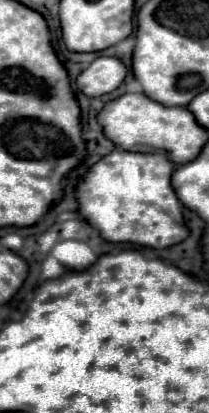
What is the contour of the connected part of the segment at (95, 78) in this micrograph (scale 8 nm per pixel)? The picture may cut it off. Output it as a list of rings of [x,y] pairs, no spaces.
[[[97,57],[79,77],[77,87],[89,97],[101,97],[115,91],[127,75],[127,67],[119,57]]]

